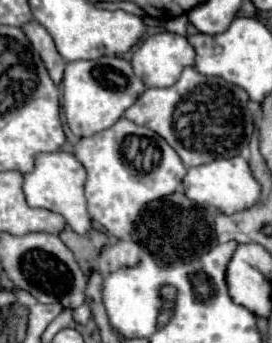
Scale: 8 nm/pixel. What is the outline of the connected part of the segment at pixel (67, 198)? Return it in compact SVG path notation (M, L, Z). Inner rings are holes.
M68 152L38 154L34 170L24 176L24 194L26 194L26 200L30 206L52 210L52 212L64 216L64 220L76 234L88 234L94 228L94 224L86 210L84 184L86 184L86 170L74 158L74 154L68 154Z

